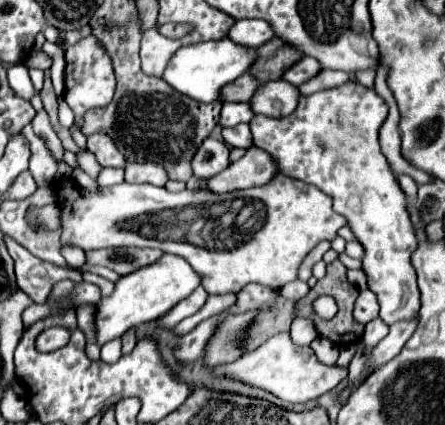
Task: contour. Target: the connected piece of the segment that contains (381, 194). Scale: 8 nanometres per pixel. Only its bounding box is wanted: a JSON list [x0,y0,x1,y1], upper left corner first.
[250,80,420,326]

